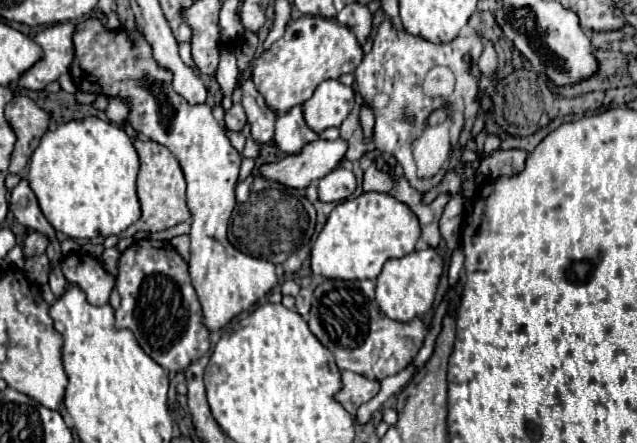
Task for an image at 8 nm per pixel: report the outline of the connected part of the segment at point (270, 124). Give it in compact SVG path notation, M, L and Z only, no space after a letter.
M245 79L241 83L243 89L243 99L241 107L245 109L247 115L247 125L251 127L251 137L259 143L269 143L273 139L275 131L275 113L265 105L263 97L257 93L253 81Z

